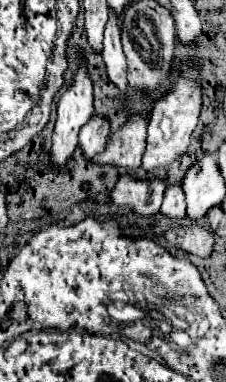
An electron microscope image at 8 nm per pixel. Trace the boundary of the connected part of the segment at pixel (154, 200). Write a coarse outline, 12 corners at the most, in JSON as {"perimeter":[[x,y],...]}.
{"perimeter":[[120,176],[112,190],[116,206],[138,216],[160,210],[166,182]]}

